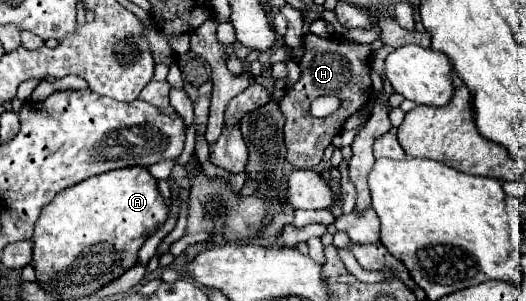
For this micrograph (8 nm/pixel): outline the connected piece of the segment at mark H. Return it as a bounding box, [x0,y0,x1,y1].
[279,34,371,168]

